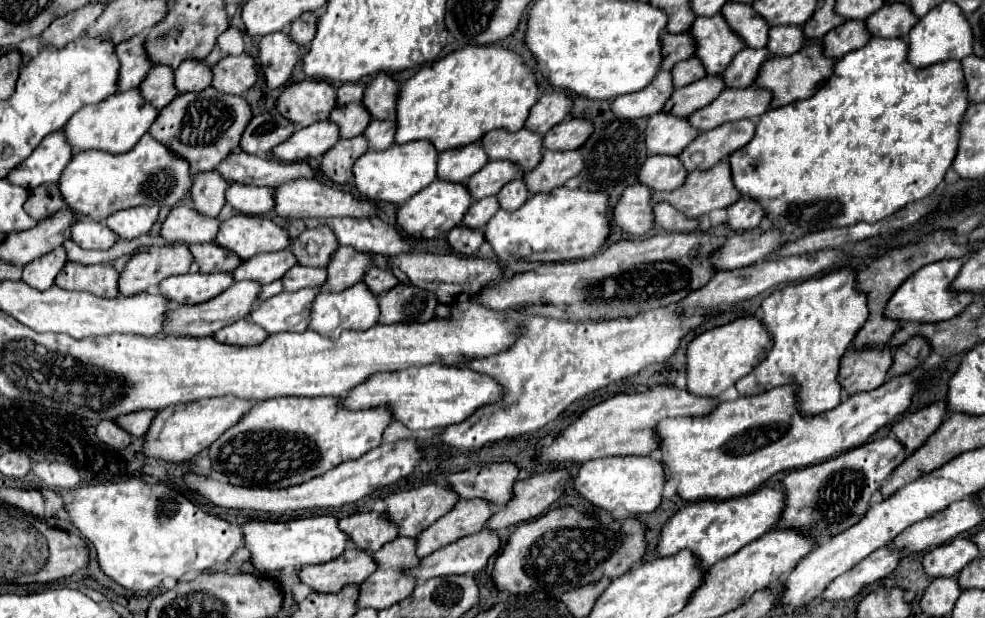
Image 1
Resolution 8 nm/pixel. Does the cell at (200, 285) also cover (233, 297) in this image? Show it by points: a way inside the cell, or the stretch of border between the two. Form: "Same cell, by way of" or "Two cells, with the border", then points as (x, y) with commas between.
Two cells, with the border (168, 302), (172, 301), (178, 304), (191, 305), (202, 304), (202, 302), (212, 300), (218, 294), (225, 292), (226, 288), (229, 288), (235, 281)

